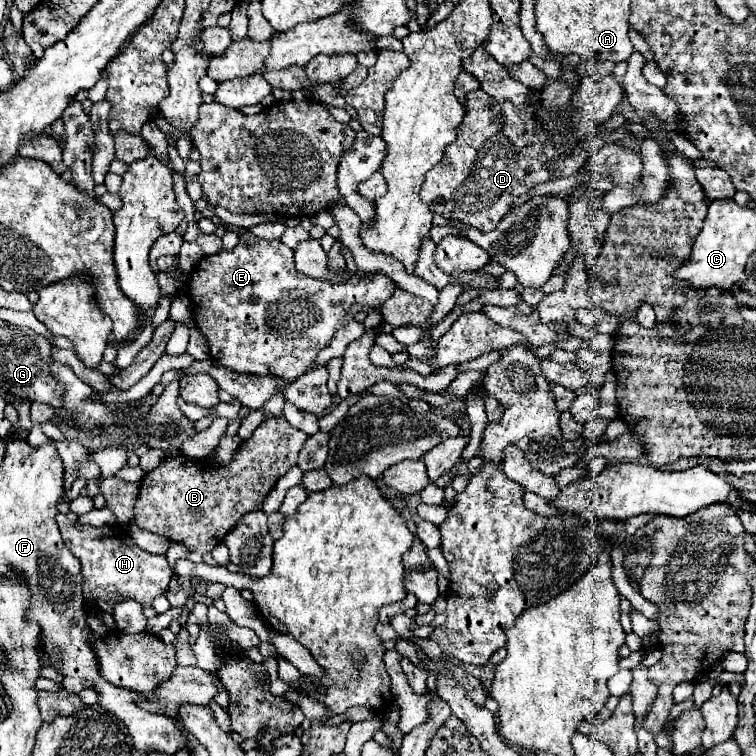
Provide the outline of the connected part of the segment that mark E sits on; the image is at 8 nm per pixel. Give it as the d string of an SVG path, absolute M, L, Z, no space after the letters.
M246 230L234 250L220 250L214 256L202 258L194 266L192 290L188 290L188 298L194 308L196 326L208 342L212 360L240 374L270 374L296 380L304 374L306 366L318 356L318 352L330 344L330 338L340 328L344 312L352 304L374 308L384 304L394 290L396 284L382 272L360 274L356 284L330 284L324 280L312 280L294 268L294 252L288 246L284 246L280 240L258 240Z

